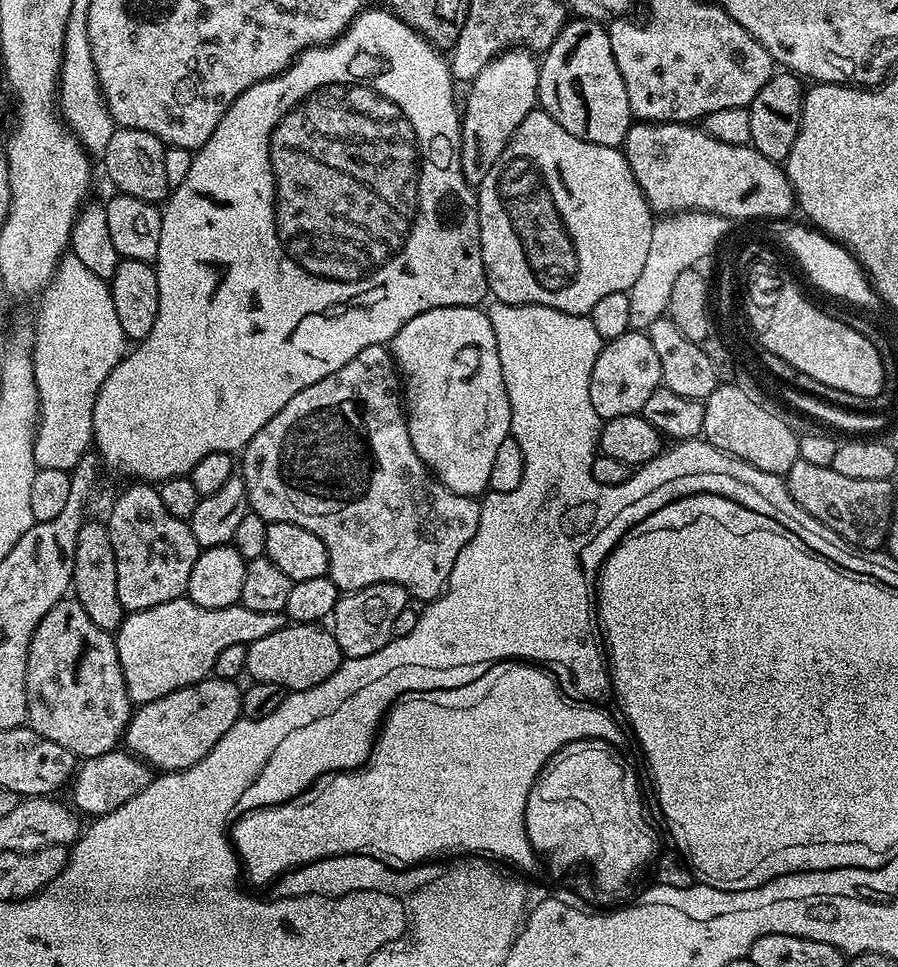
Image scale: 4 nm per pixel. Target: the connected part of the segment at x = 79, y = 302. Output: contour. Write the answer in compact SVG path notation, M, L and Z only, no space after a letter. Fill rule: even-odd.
M63 255L55 265L51 279L40 298L40 308L34 318L32 364L35 366L35 384L40 398L40 414L35 438L37 465L48 469L75 468L92 444L93 403L102 382L110 370L123 359L128 339L115 313L111 287L102 277L87 269L78 258Z

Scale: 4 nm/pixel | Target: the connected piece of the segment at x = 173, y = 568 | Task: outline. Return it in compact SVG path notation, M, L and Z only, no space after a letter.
M148 482L133 483L133 488L128 488L116 500L116 505L112 508L112 514L106 519L106 527L108 537L112 543L114 550L114 562L118 562L118 602L122 602L125 613L141 612L147 608L154 606L162 606L162 602L170 602L171 600L179 600L188 591L188 583L190 582L190 570L194 570L194 562L199 558L202 551L198 541L192 533L191 523L187 520L179 520L174 518L174 514L170 514L170 510L166 510L166 506L162 506L162 498L158 495L157 489Z

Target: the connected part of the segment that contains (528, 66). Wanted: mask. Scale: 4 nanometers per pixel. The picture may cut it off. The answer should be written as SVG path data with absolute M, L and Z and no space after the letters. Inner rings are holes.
M509 50L489 62L482 70L482 74L478 74L470 81L469 88L472 89L469 90L468 97L465 100L463 97L462 100L458 141L460 166L465 177L471 178L472 175L475 177L479 164L481 173L488 172L511 140L522 118L537 107L539 73L540 65L531 51Z

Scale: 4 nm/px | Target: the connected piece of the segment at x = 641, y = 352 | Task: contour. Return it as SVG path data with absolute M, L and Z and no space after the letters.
M629 330L601 347L590 374L590 402L598 410L601 421L643 413L650 394L661 387L662 366L647 331Z

